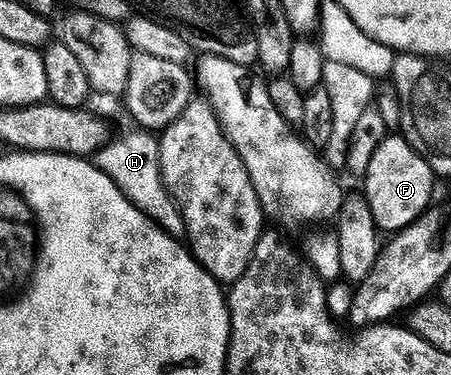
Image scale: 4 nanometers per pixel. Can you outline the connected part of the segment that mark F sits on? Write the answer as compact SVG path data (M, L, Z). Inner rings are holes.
M395 133L388 134L373 153L365 178L365 196L378 230L398 233L417 222L432 206L435 182L435 170L407 144L406 139Z

